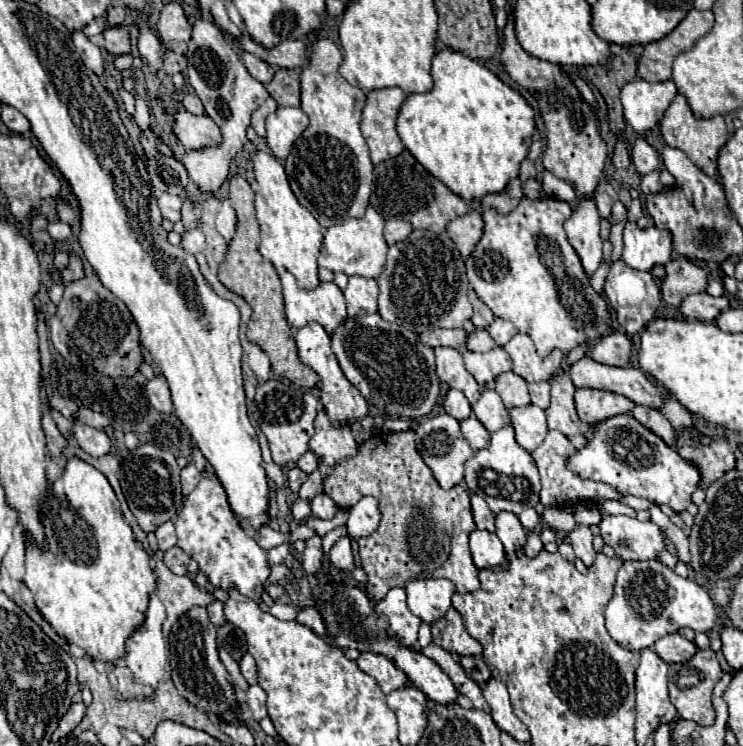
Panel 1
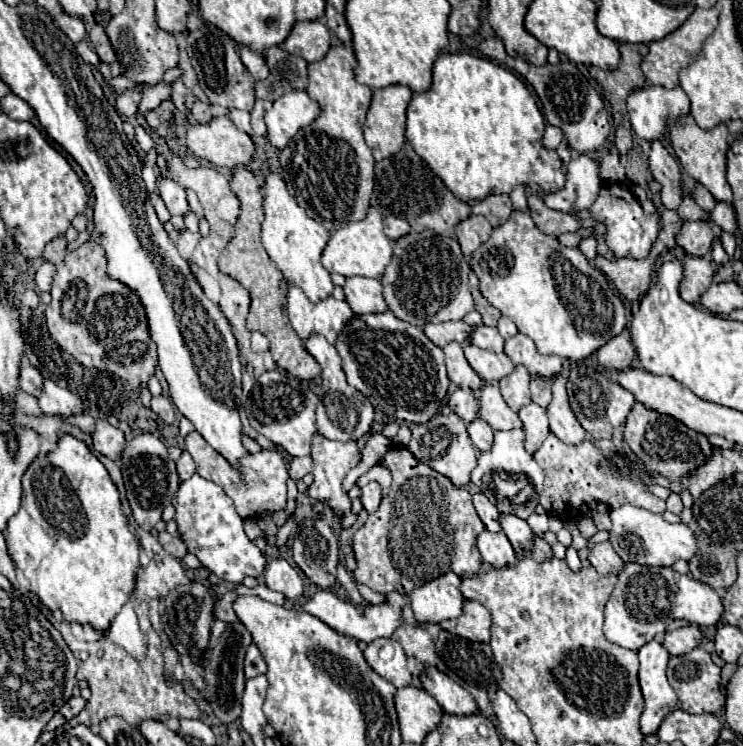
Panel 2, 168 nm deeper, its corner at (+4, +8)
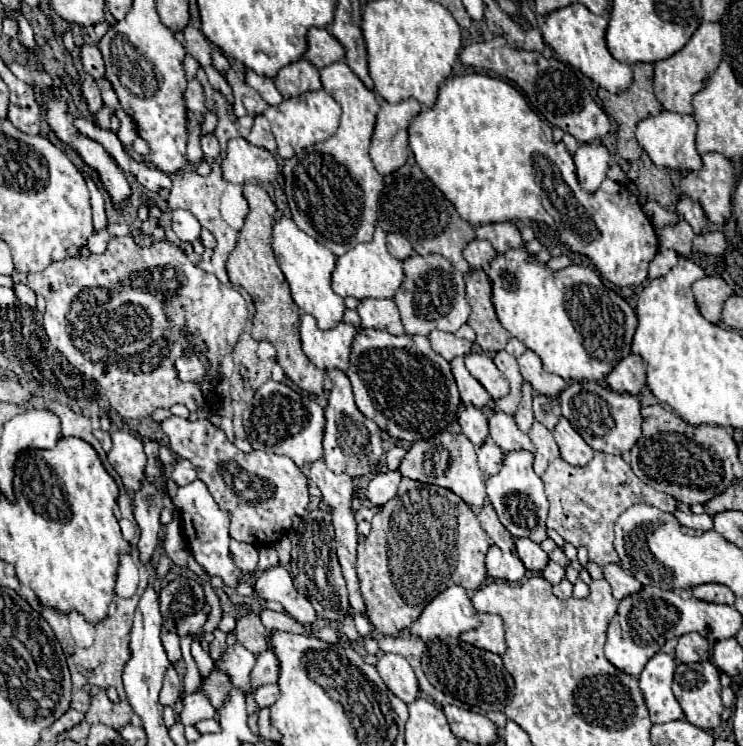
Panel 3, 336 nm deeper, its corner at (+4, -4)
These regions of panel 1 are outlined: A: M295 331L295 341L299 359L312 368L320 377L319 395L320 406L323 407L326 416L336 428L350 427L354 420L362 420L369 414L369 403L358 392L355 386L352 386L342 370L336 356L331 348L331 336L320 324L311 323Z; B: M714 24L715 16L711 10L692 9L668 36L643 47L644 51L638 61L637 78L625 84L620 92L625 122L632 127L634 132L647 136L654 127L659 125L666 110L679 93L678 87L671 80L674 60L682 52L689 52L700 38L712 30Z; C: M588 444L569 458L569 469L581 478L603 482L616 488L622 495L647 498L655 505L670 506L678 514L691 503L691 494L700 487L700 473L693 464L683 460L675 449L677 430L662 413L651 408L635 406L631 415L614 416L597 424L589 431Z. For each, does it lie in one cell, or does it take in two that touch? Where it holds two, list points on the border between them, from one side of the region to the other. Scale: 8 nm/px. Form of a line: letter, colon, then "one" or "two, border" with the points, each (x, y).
A: one
B: two, border (637, 77), (639, 76), (653, 82), (670, 79)
C: two, border (631, 414), (643, 426), (674, 448)

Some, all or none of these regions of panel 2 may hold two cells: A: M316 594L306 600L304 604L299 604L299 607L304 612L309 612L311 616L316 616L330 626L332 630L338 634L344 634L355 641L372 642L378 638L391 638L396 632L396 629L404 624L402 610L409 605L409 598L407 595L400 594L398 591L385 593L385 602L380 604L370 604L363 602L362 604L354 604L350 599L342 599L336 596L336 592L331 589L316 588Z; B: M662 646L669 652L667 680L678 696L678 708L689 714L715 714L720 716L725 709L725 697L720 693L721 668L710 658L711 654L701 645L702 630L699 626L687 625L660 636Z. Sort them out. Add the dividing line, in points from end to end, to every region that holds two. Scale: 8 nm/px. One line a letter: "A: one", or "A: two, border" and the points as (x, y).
A: one
B: two, border (700, 645), (697, 645), (687, 653), (671, 657)

